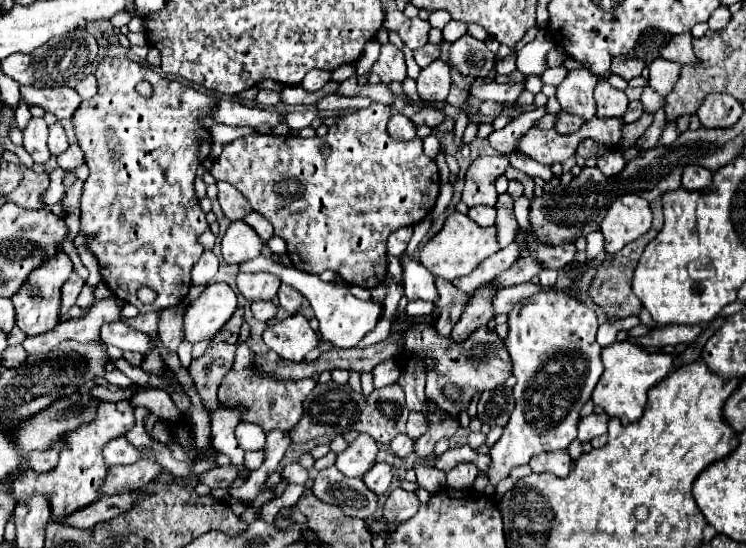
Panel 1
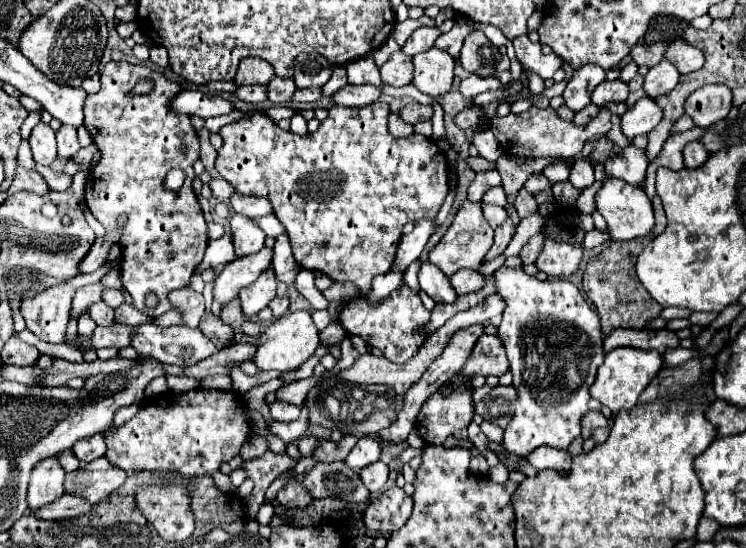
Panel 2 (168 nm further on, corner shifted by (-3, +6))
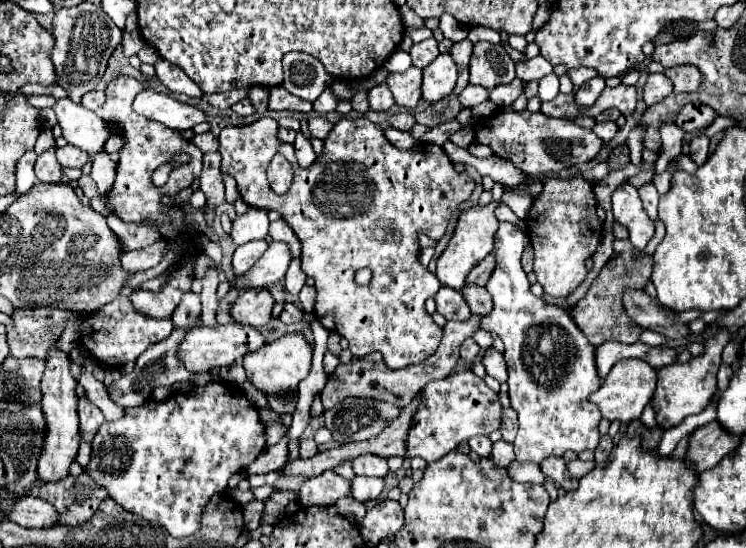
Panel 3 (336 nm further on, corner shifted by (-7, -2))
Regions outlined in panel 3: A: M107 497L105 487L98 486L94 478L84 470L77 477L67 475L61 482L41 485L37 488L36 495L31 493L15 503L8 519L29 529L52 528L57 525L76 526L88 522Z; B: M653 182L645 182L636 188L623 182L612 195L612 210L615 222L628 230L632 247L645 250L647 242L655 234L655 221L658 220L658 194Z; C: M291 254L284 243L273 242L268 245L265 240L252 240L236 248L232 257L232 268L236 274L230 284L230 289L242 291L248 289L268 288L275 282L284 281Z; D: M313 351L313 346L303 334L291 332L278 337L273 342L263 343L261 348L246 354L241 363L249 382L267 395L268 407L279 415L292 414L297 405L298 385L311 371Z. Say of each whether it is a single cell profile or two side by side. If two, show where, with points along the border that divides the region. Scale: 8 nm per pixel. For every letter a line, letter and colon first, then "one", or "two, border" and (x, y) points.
A: two, border (35, 495), (46, 499), (54, 507), (58, 514), (58, 524)
B: two, border (638, 189), (637, 193), (642, 207), (654, 221)
C: two, border (268, 245), (263, 254), (251, 266), (236, 275)
D: one

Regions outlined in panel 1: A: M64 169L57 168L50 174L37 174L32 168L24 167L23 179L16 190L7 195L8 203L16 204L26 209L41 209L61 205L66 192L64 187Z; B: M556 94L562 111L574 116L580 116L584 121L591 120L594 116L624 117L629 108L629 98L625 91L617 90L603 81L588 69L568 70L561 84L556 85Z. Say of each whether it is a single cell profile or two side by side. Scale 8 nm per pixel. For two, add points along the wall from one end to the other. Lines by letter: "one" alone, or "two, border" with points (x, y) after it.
A: two, border (49, 174), (48, 185), (39, 198), (45, 206)
B: two, border (600, 80), (593, 89), (593, 100), (597, 114)

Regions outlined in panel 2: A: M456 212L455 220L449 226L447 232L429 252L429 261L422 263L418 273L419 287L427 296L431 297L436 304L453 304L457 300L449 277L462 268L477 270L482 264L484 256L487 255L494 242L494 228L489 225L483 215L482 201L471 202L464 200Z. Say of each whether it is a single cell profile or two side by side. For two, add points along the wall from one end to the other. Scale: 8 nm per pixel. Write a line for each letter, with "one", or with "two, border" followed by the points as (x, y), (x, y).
A: two, border (428, 261), (434, 263), (448, 277)

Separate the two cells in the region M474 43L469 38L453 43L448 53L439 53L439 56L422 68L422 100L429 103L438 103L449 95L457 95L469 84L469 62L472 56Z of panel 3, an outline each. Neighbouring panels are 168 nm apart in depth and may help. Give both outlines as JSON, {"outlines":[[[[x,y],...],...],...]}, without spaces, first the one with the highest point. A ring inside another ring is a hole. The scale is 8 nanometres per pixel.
{"outlines":[[[[465,38],[464,40],[453,43],[451,50],[448,52],[448,54],[451,55],[452,60],[455,61],[455,65],[457,65],[458,69],[458,80],[452,95],[458,96],[458,94],[469,84],[469,62],[472,56],[473,47],[474,43],[471,42],[469,38]]],[[[439,53],[439,56],[422,68],[422,100],[429,103],[438,103],[449,95],[456,86],[458,69],[455,61],[448,53]]]]}

